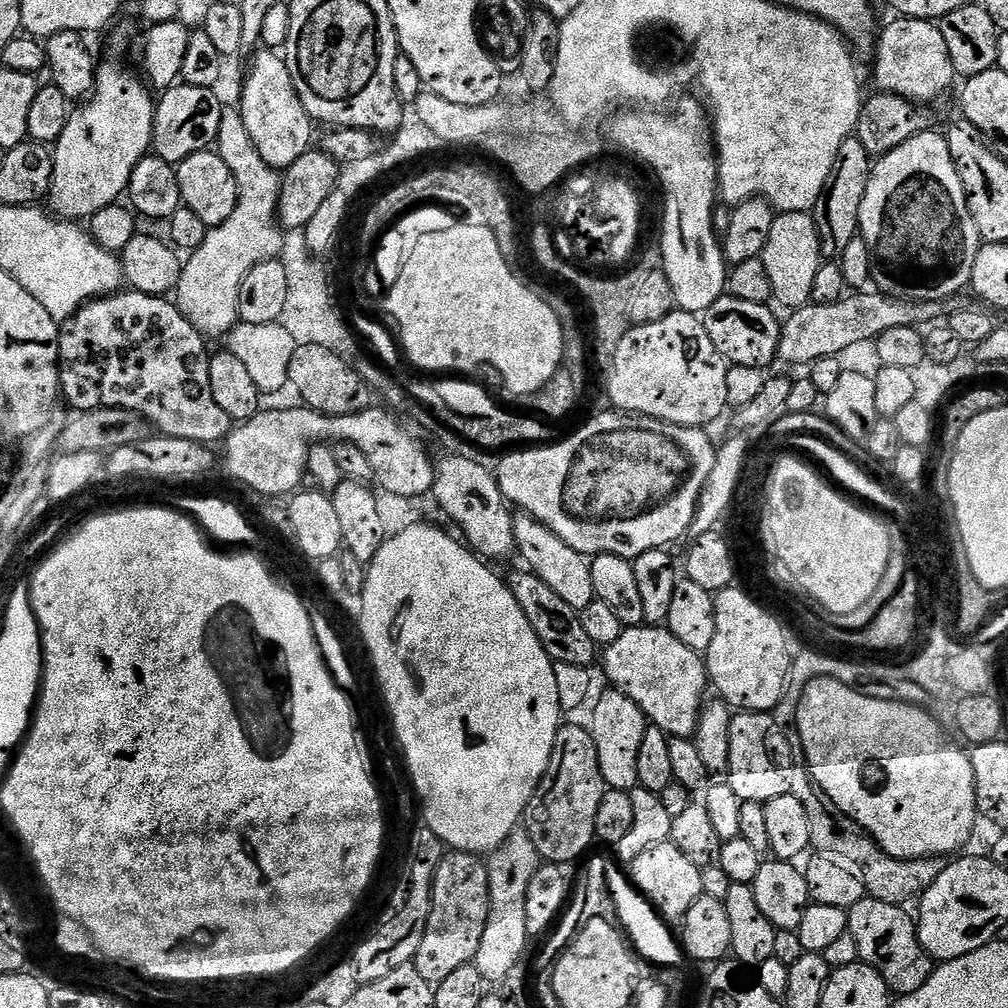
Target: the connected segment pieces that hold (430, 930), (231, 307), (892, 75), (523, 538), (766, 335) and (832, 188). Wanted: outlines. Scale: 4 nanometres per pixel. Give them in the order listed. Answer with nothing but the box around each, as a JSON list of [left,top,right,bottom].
[[414,851,488,986],[174,110,285,338],[874,16,957,102],[514,514,596,610],[703,294,782,369],[814,138,873,261]]

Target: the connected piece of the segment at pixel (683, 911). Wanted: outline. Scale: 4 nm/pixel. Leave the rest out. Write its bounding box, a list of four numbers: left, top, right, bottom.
[630,842,705,921]

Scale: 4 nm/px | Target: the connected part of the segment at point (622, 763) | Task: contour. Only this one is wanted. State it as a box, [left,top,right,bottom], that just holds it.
[590,690,648,793]

